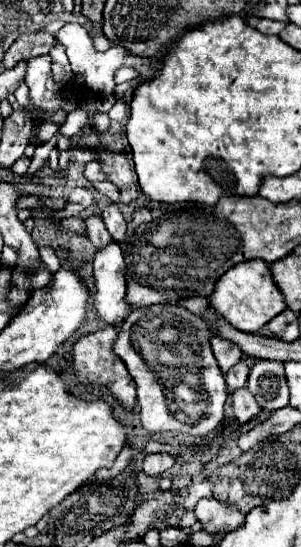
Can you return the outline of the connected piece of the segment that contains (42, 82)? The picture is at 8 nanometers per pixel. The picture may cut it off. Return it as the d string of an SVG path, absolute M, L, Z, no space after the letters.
M47 54L29 60L25 84L37 110L55 112L61 108L61 86L51 76L51 58Z

